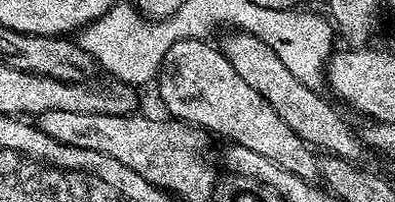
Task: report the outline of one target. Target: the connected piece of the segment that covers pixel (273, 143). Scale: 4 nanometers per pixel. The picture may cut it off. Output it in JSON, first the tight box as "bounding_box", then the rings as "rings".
{"bounding_box":[158,37,318,182],"rings":[[[191,37],[185,41],[173,40],[170,51],[166,51],[166,59],[160,65],[158,86],[160,85],[160,101],[168,108],[167,116],[184,121],[188,125],[197,125],[199,129],[209,134],[217,133],[218,136],[225,137],[223,139],[225,142],[250,147],[250,151],[258,151],[258,155],[266,155],[270,163],[278,163],[278,167],[286,167],[286,171],[307,181],[315,182],[318,177],[317,154],[297,133],[290,131],[286,123],[282,123],[278,111],[274,111],[274,107],[270,107],[270,103],[266,103],[266,99],[262,99],[262,95],[258,95],[254,87],[250,87],[239,77],[238,71],[230,67],[223,52],[217,46],[215,49],[208,44],[212,43]]]}

